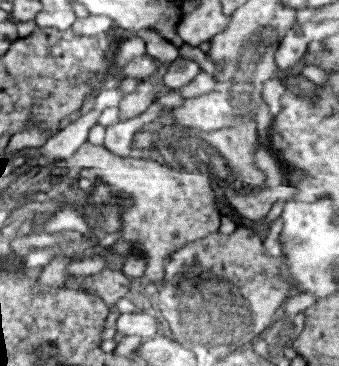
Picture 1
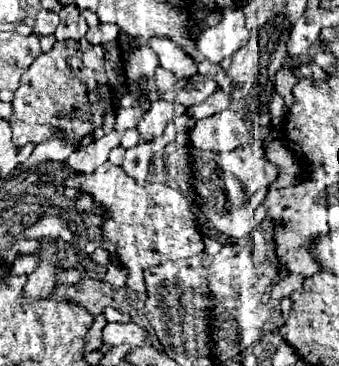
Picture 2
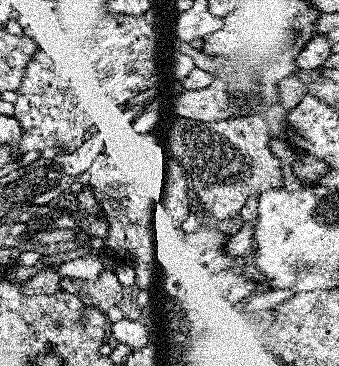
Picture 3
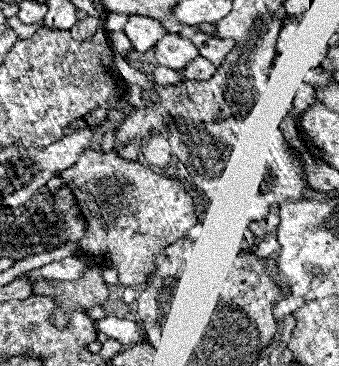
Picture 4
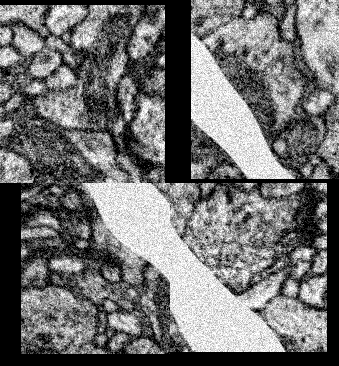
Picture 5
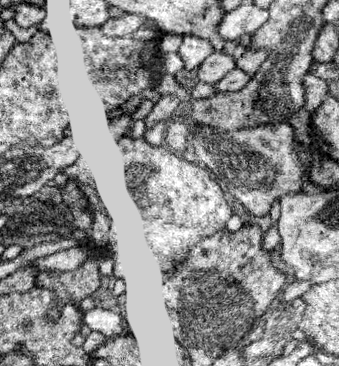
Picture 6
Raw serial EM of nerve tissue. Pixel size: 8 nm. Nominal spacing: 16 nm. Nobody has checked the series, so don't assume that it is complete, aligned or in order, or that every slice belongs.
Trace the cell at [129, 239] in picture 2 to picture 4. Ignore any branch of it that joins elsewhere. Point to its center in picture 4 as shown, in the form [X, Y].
[132, 213]

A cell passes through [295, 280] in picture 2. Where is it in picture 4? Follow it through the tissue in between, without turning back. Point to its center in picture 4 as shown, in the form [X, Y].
[286, 307]

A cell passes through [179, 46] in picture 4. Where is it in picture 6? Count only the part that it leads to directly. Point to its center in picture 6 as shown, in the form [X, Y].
[216, 67]

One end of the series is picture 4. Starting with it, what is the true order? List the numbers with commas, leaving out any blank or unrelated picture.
4, 6, 3, 5, 1, 2

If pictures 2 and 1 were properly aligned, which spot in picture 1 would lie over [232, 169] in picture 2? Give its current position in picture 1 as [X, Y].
[219, 146]

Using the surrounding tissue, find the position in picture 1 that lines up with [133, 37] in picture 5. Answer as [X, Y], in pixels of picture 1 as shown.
[282, 48]

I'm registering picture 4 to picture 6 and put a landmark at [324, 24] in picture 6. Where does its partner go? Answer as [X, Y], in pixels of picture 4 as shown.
[287, 17]

